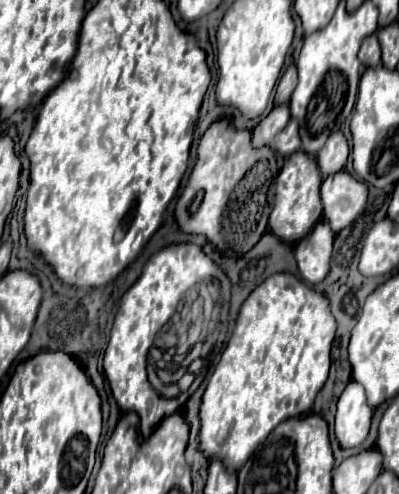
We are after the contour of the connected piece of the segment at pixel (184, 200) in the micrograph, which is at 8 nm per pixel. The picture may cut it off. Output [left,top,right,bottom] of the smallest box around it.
[176,117,276,249]

